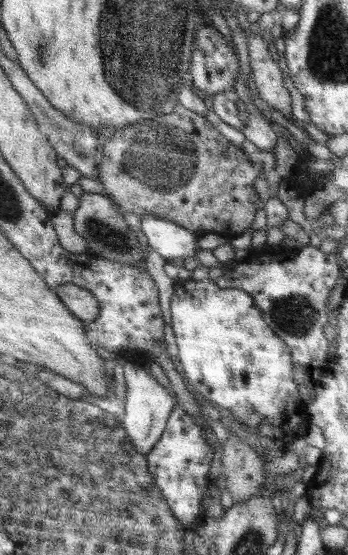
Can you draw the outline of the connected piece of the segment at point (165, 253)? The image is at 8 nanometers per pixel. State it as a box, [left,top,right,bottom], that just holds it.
[141,214,197,264]

